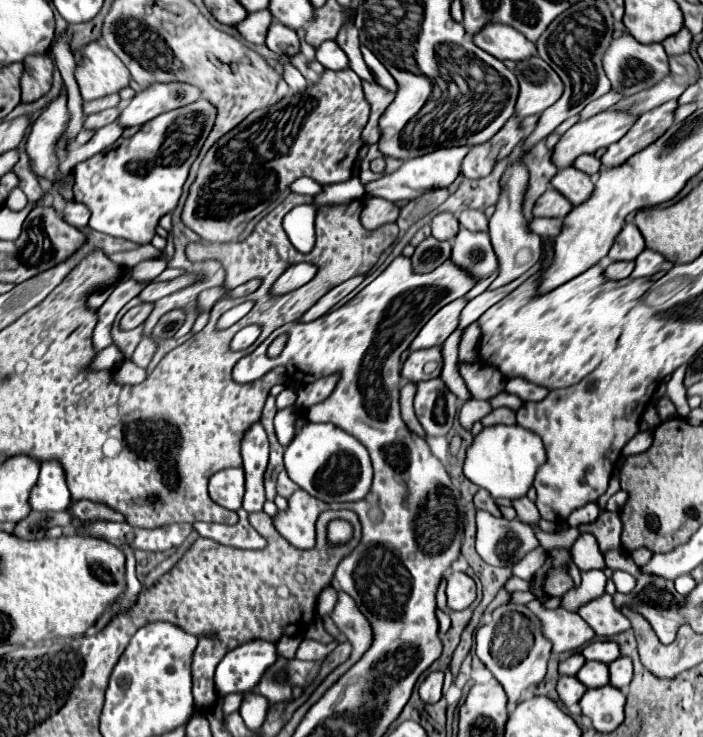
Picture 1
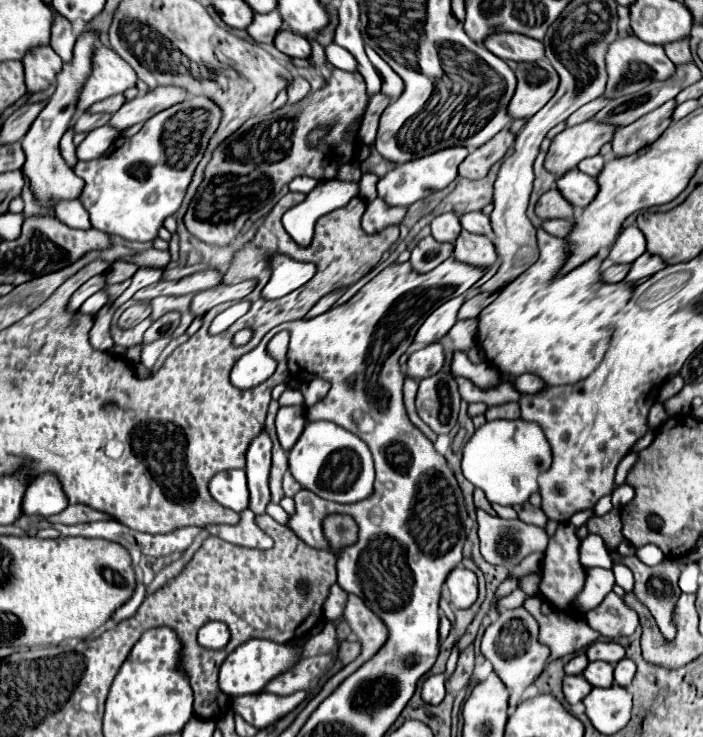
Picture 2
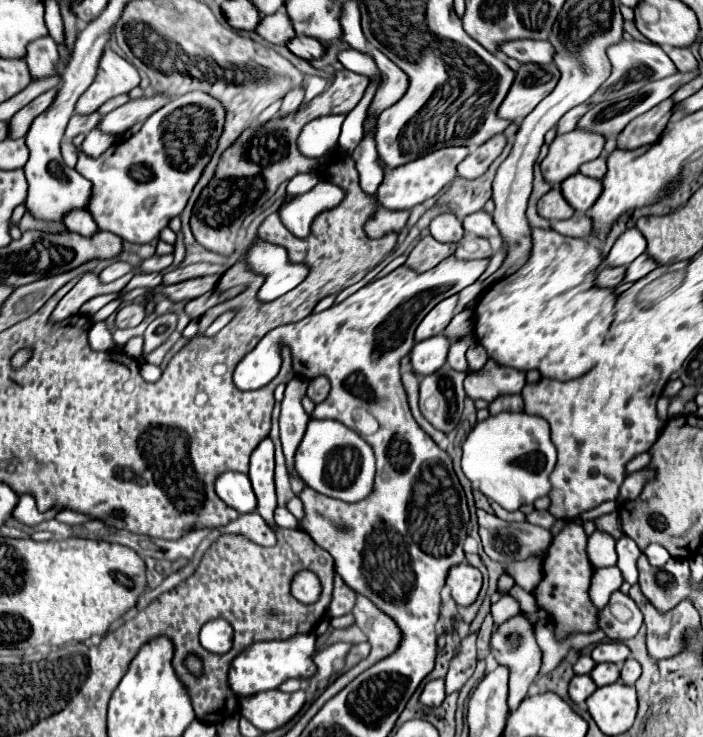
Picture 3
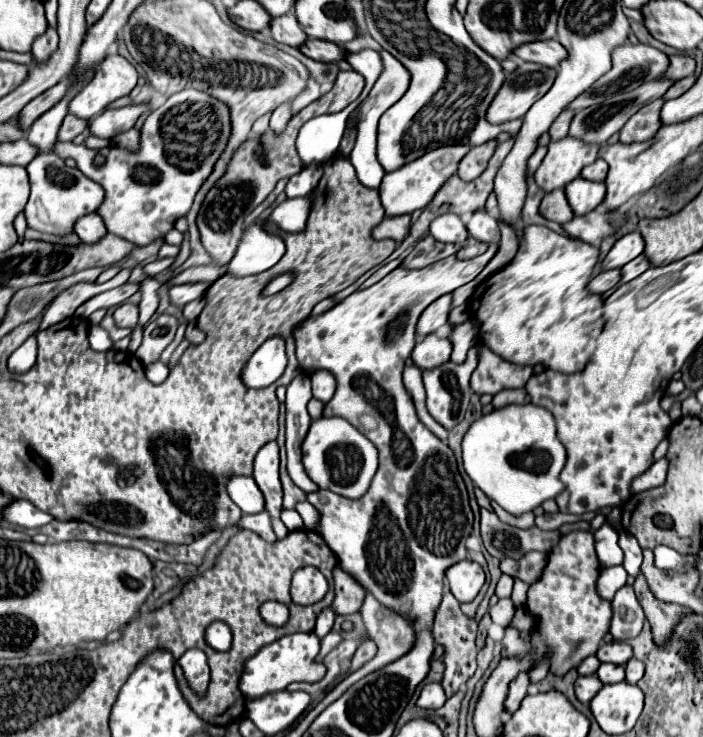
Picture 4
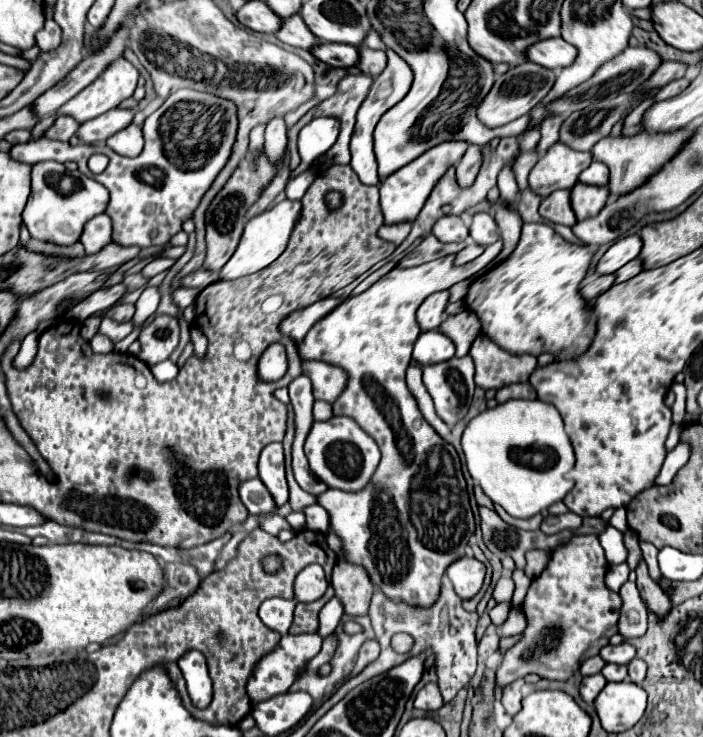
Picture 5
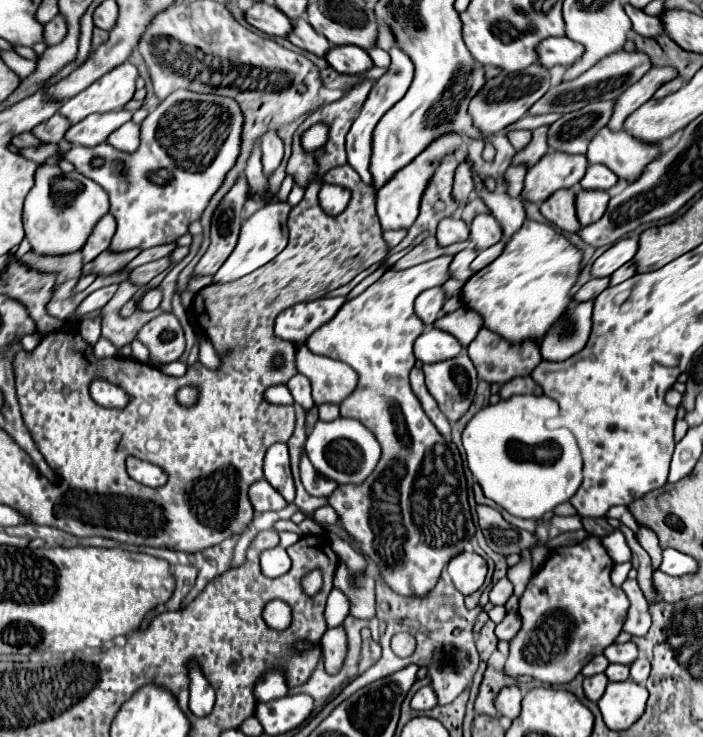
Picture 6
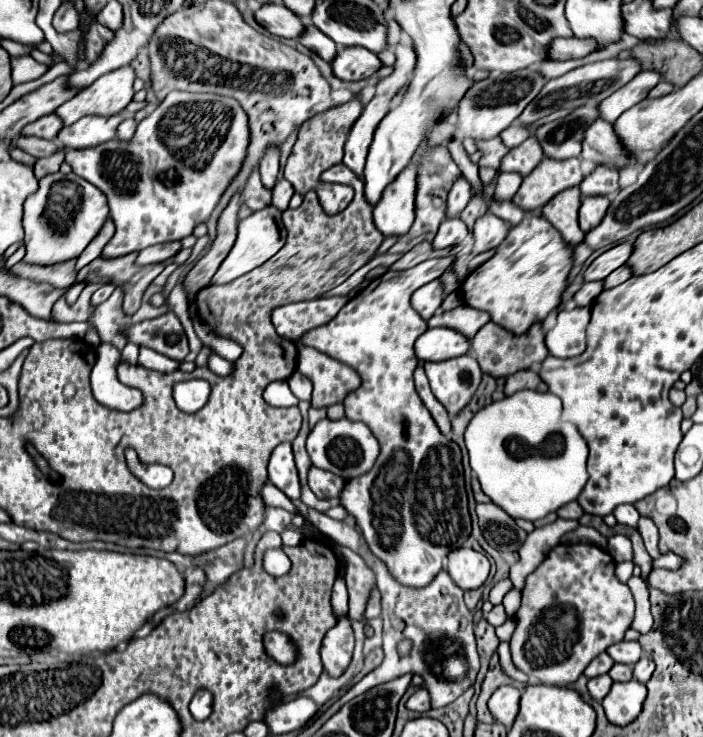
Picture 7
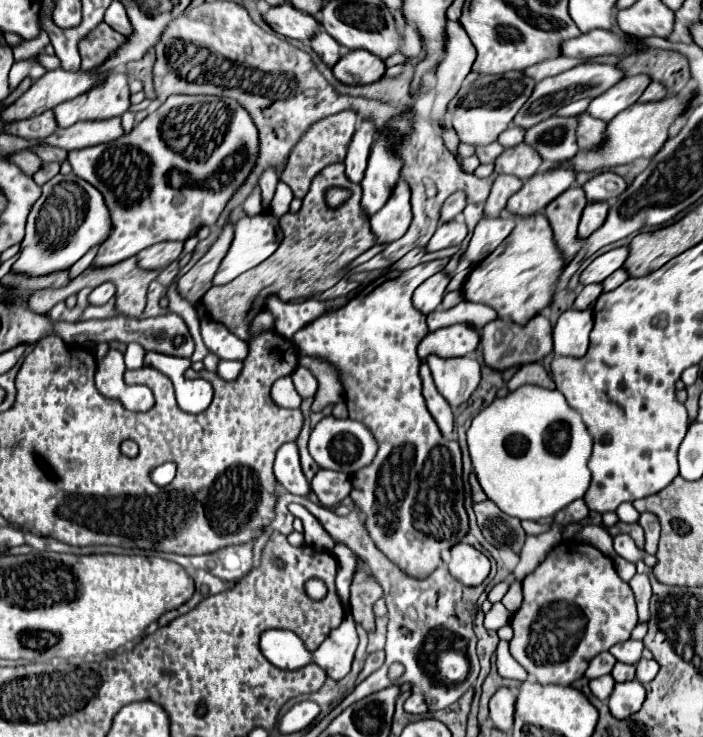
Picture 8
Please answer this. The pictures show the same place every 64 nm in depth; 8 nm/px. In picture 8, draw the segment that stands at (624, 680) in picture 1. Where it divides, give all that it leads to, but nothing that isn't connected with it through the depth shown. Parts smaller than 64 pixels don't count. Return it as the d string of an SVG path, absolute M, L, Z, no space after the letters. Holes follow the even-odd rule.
M642 658L642 660L636 664L636 680L640 680L642 684L648 684L656 674L658 674L658 664L656 664L656 660L646 660L646 658Z

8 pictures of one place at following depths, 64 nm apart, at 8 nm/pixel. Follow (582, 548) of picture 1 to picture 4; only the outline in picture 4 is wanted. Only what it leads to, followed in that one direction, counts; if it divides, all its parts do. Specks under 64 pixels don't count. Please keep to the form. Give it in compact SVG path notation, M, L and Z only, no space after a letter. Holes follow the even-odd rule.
M604 524L600 530L594 532L594 544L596 544L596 556L602 566L616 566L622 564L622 550L618 546L618 534Z

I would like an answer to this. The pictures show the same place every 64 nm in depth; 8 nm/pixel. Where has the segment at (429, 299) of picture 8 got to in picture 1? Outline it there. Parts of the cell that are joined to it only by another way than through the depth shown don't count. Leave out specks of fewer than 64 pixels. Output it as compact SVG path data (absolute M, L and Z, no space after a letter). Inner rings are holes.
M458 298L452 304L446 304L436 312L426 326L420 330L420 334L414 338L410 344L410 350L422 350L422 348L432 348L432 346L442 346L444 340L458 328L460 322L460 312L466 306L466 298Z

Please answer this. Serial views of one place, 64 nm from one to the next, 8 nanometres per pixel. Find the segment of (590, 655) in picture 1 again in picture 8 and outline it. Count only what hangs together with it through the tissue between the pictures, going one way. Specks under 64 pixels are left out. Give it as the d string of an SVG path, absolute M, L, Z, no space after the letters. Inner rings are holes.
M626 640L626 642L614 644L614 646L610 648L610 654L612 654L618 662L636 664L636 662L642 658L642 648L644 648L644 644L642 644L640 640Z

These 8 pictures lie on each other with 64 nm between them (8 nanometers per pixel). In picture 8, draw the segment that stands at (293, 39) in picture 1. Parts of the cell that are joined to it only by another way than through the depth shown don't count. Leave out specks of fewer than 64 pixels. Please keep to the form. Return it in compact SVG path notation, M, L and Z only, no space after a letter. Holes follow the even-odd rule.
M350 50L340 56L332 72L342 84L370 84L384 76L386 66L368 50Z

